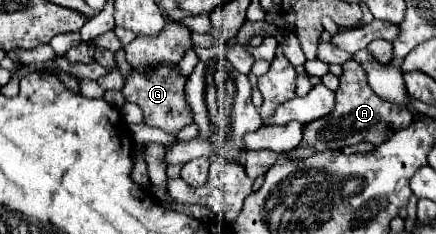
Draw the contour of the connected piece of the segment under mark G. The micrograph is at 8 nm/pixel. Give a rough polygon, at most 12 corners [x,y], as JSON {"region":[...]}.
{"region":[[146,67],[124,79],[122,95],[144,123],[178,133],[194,123],[186,77]]}

